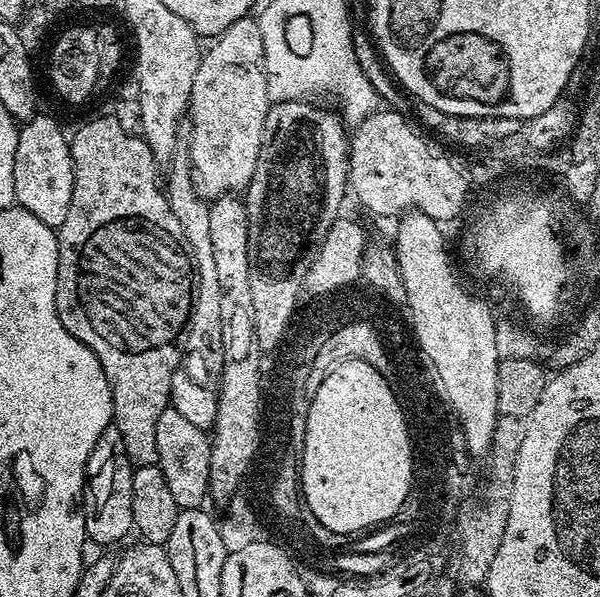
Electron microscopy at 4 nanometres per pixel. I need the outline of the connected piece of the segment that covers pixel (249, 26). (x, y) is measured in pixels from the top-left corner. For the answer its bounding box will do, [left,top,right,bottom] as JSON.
[186,16,270,200]

